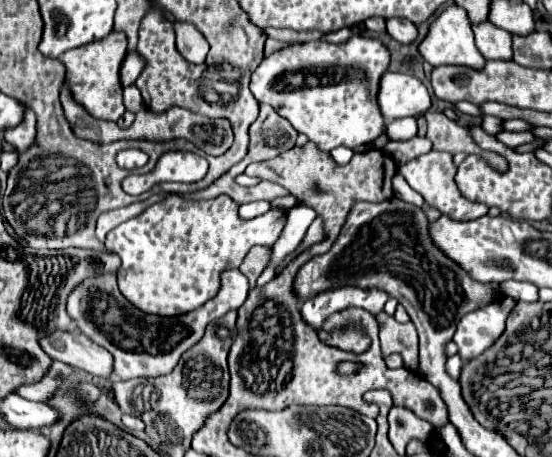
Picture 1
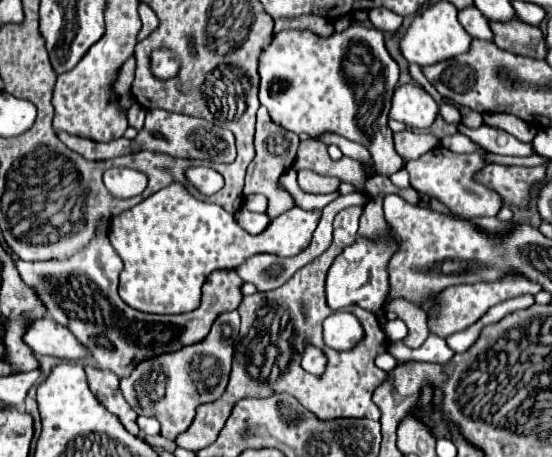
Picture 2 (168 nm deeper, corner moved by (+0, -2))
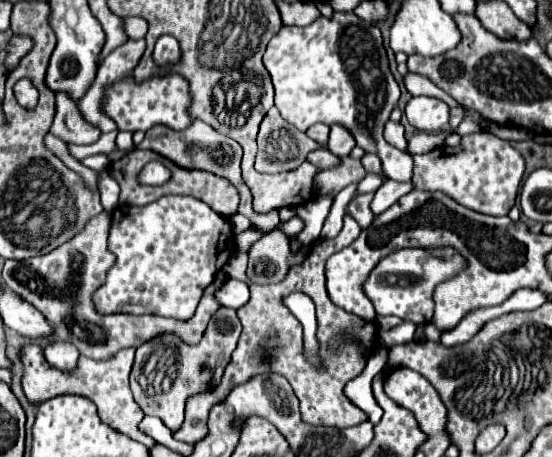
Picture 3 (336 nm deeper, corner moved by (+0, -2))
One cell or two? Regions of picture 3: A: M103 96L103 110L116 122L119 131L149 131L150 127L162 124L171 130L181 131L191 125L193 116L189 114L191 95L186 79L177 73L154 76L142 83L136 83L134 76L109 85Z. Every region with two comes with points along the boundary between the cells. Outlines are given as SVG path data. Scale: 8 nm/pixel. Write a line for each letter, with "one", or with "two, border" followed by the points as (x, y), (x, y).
A: one

